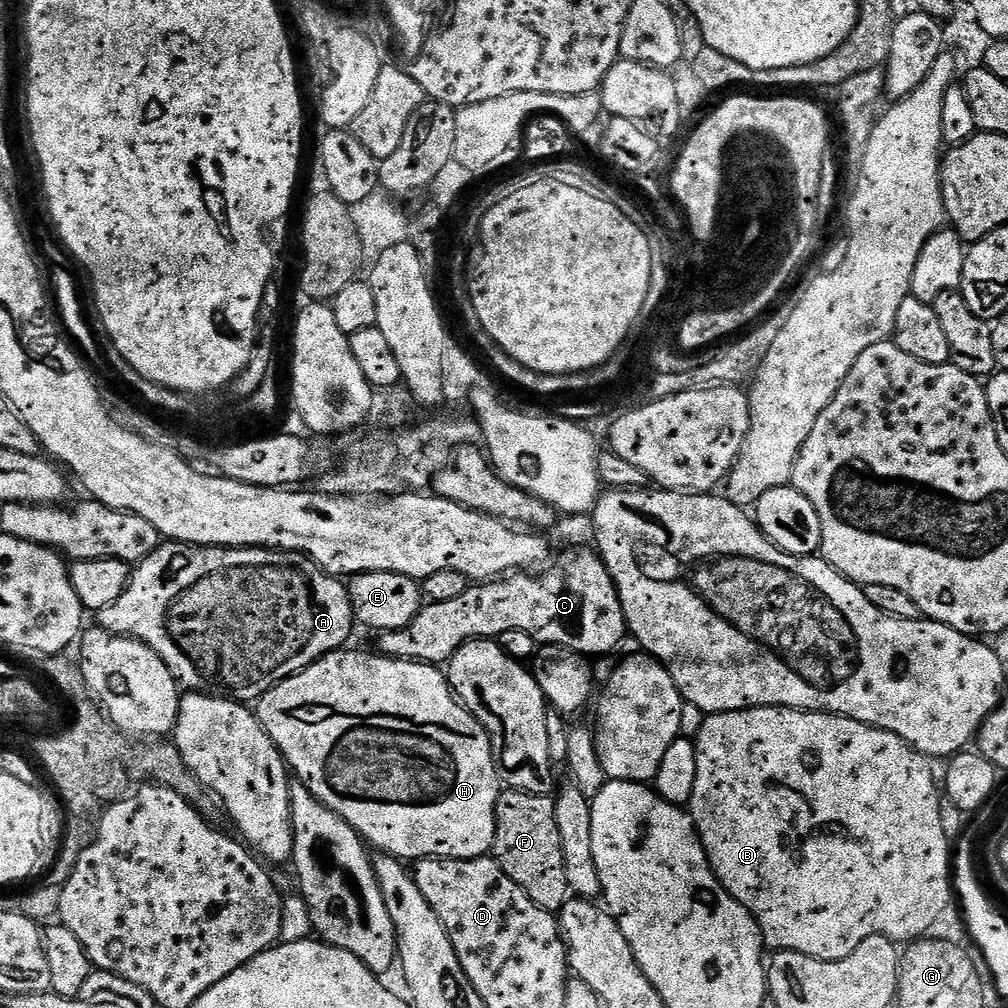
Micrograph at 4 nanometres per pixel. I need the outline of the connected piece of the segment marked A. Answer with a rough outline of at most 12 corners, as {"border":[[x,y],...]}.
{"border":[[164,542],[99,627],[256,702],[343,649],[303,552]]}

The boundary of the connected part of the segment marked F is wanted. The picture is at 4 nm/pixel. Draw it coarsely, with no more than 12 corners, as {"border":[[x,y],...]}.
{"border":[[501,791],[491,855],[542,910],[570,899],[555,799]]}

